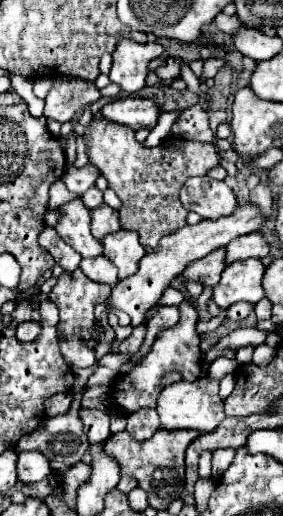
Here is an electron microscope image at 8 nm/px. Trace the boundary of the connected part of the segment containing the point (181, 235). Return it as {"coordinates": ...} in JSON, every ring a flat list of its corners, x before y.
{"coordinates":[[252,202,248,204,238,204,238,208,224,218,218,220,202,220,200,224,194,226,184,226,174,234,168,234,160,240,158,248,152,254,146,254,140,260,140,268,134,276,120,280,114,288,112,288,112,296,110,296,110,306,112,310,122,310,132,318,132,326,138,326,142,322,146,322,146,314,160,306,160,298,164,294,164,290,170,286,170,282,180,276,184,272,184,268,194,262,204,258,206,254,210,254,216,248,228,246,230,240,250,234,250,232,258,232,262,222,266,220,266,216,260,212,260,208]]}

